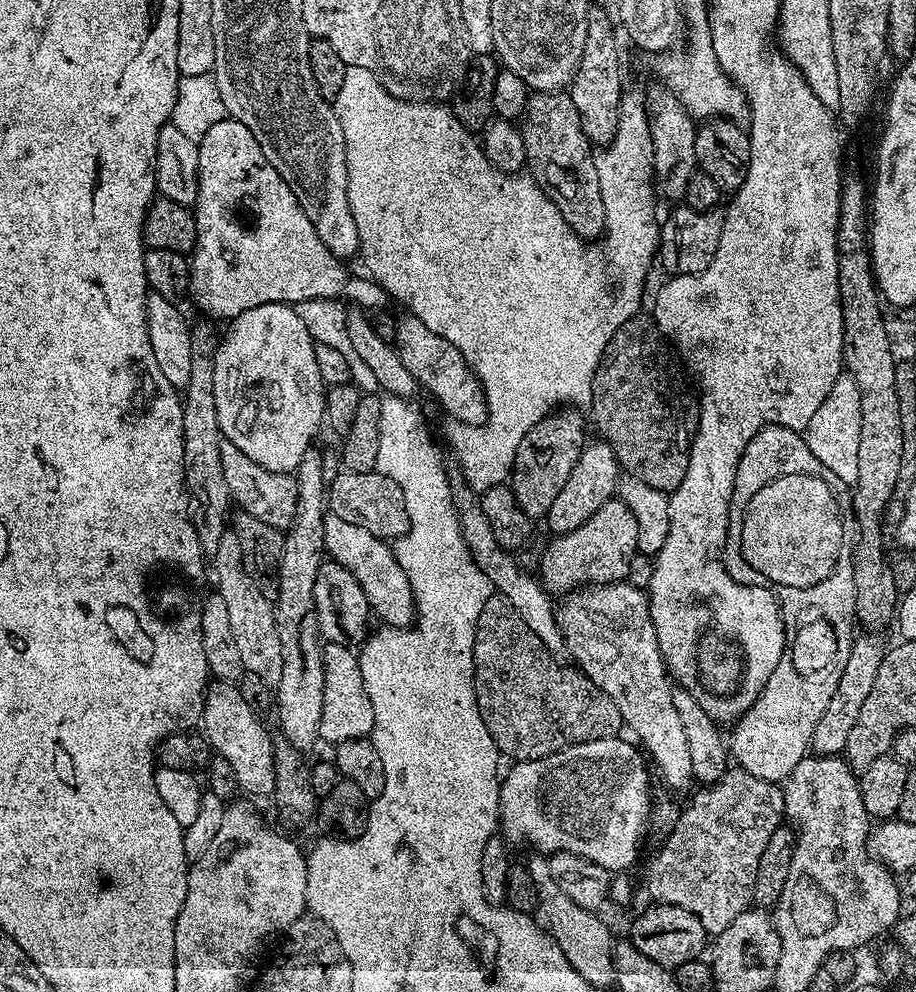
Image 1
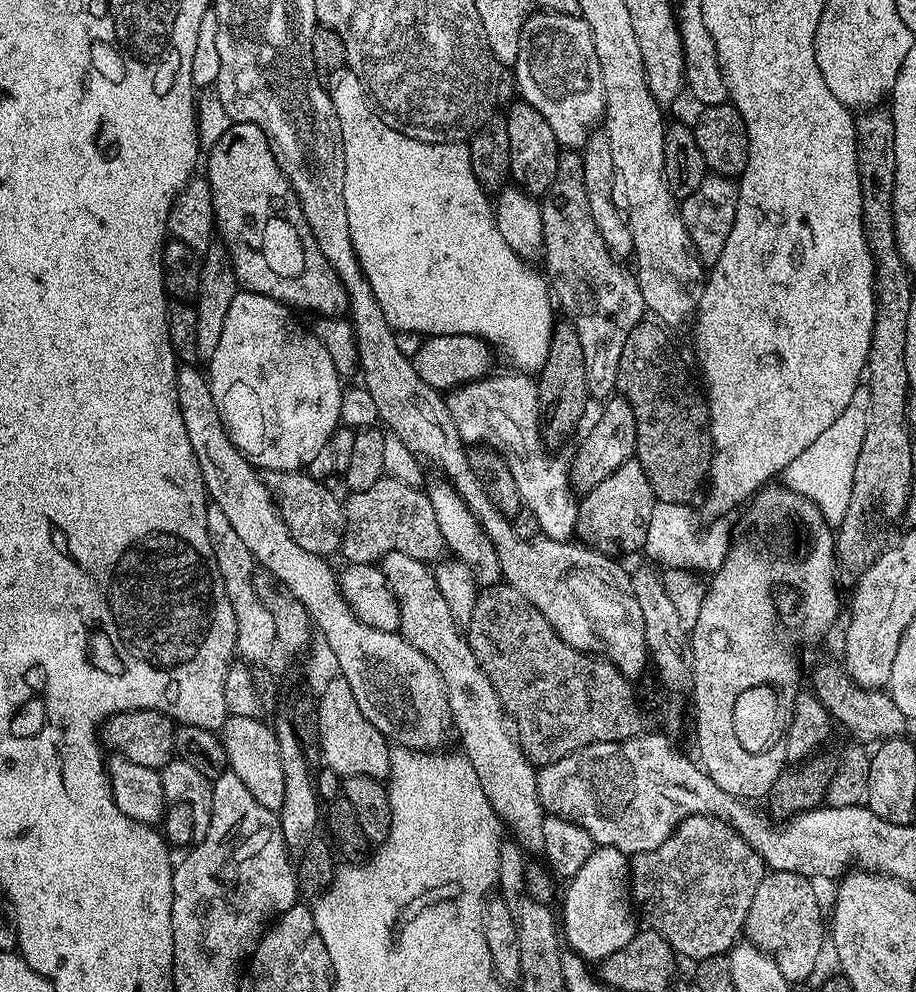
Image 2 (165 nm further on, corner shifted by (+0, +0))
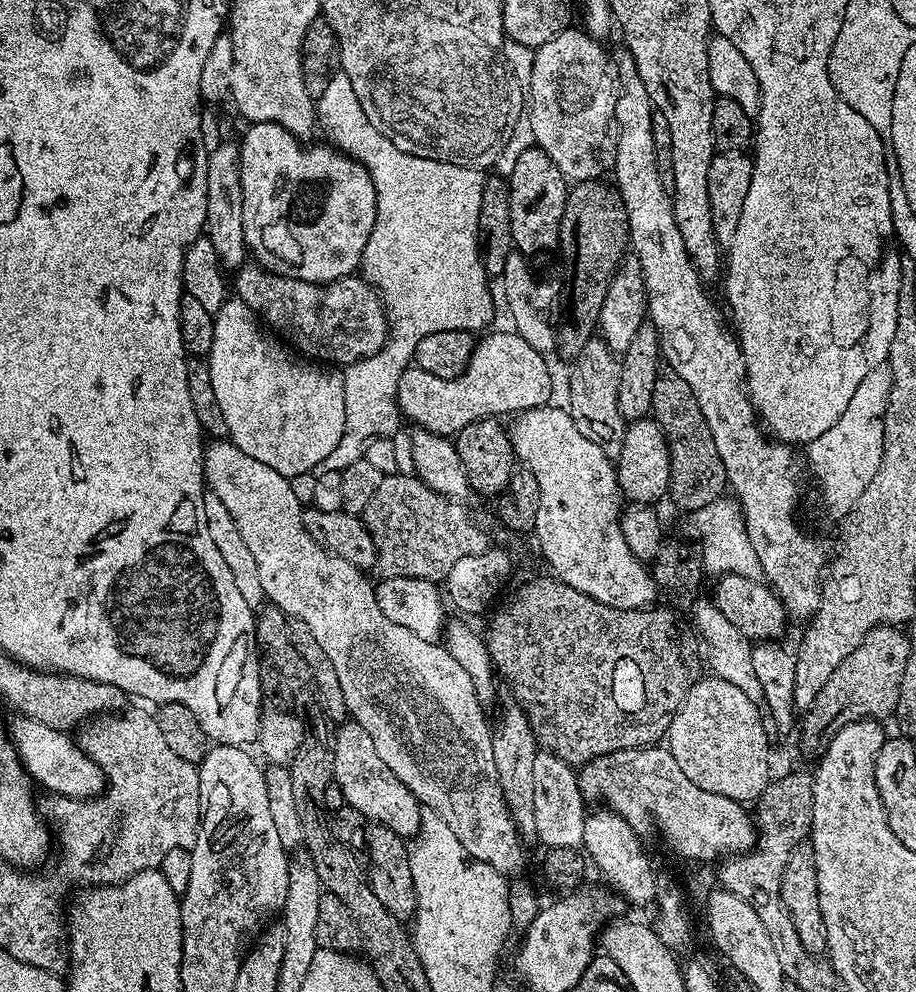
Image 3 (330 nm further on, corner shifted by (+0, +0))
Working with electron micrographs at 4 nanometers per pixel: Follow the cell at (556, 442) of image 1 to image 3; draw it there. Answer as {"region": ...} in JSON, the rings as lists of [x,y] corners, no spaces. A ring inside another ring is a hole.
{"region":[[[599,179],[573,183],[562,214],[558,252],[564,255],[564,264],[568,267],[566,296],[572,299],[572,305],[568,308],[568,321],[565,324],[563,321],[558,328],[558,352],[569,358],[579,356],[589,338],[597,335],[606,292],[630,248],[628,211],[615,187],[604,183],[608,182]]]}

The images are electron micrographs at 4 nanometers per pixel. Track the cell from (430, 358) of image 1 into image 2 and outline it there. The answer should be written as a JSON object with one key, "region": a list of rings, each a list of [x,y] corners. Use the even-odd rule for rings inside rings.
{"region":[[[488,374],[483,379],[472,380],[451,389],[446,396],[450,418],[454,418],[454,426],[458,426],[458,434],[465,445],[502,449],[510,466],[510,474],[514,474],[514,482],[518,482],[523,507],[534,510],[534,518],[538,518],[541,533],[549,540],[571,541],[577,535],[576,519],[580,513],[580,505],[572,487],[569,461],[560,456],[551,460],[544,453],[546,440],[542,435],[542,409],[536,389],[537,381],[528,374],[494,375]]]}

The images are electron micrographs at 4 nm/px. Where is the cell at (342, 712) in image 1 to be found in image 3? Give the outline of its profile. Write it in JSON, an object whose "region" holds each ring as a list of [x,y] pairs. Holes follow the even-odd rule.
{"region":[[[344,722],[334,732],[332,749],[334,750],[334,774],[332,779],[342,790],[344,803],[349,808],[358,810],[365,821],[384,824],[394,834],[405,838],[415,837],[420,830],[422,805],[414,793],[396,777],[394,770],[382,762],[378,749],[374,747],[374,738],[362,730],[355,722]]]}

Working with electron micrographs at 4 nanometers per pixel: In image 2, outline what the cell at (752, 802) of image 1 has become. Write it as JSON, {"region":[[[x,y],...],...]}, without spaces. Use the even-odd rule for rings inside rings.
{"region":[[[691,816],[677,824],[675,830],[670,834],[670,838],[666,838],[666,842],[662,842],[662,846],[658,846],[653,852],[640,852],[631,857],[630,891],[639,915],[642,920],[642,915],[644,915],[644,920],[648,923],[645,925],[651,931],[659,932],[662,938],[666,938],[666,942],[670,944],[677,957],[684,959],[685,956],[690,962],[697,962],[711,956],[723,956],[737,943],[738,937],[744,931],[744,922],[746,914],[750,910],[750,902],[754,902],[754,893],[758,890],[758,882],[762,882],[765,875],[766,865],[764,859],[743,840],[740,833],[736,832],[735,829],[725,824],[724,821],[717,820],[714,816]]]}

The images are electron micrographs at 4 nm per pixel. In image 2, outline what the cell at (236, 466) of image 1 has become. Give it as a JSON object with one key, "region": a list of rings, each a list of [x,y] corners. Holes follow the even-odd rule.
{"region":[[[270,470],[262,479],[270,490],[276,509],[282,514],[294,542],[310,554],[331,557],[331,552],[339,553],[344,543],[344,509],[341,501],[327,488],[327,483],[315,480],[307,471]]]}

